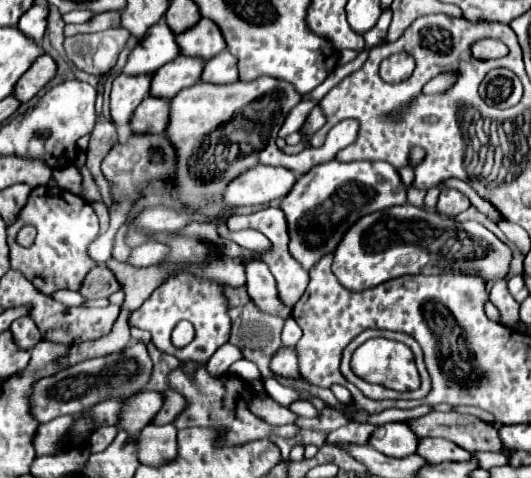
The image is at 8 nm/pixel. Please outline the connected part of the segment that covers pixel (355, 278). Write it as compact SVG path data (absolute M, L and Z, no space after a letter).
M410 203L360 217L336 247L332 273L350 291L364 291L404 275L436 275L444 271L484 273L486 283L508 277L512 249L478 221L460 223Z

